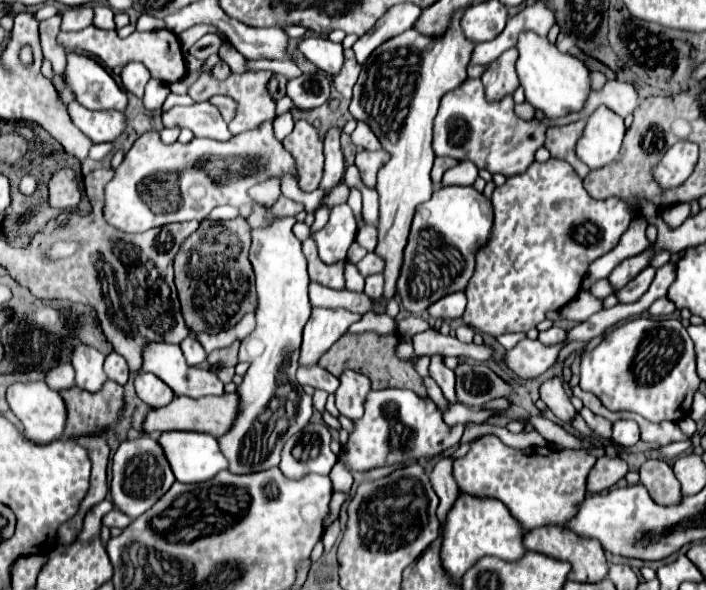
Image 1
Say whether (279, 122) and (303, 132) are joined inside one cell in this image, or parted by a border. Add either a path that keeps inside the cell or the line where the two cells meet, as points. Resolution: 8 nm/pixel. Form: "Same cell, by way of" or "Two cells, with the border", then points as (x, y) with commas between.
Two cells, with the border (282, 142), (294, 130), (295, 121)

